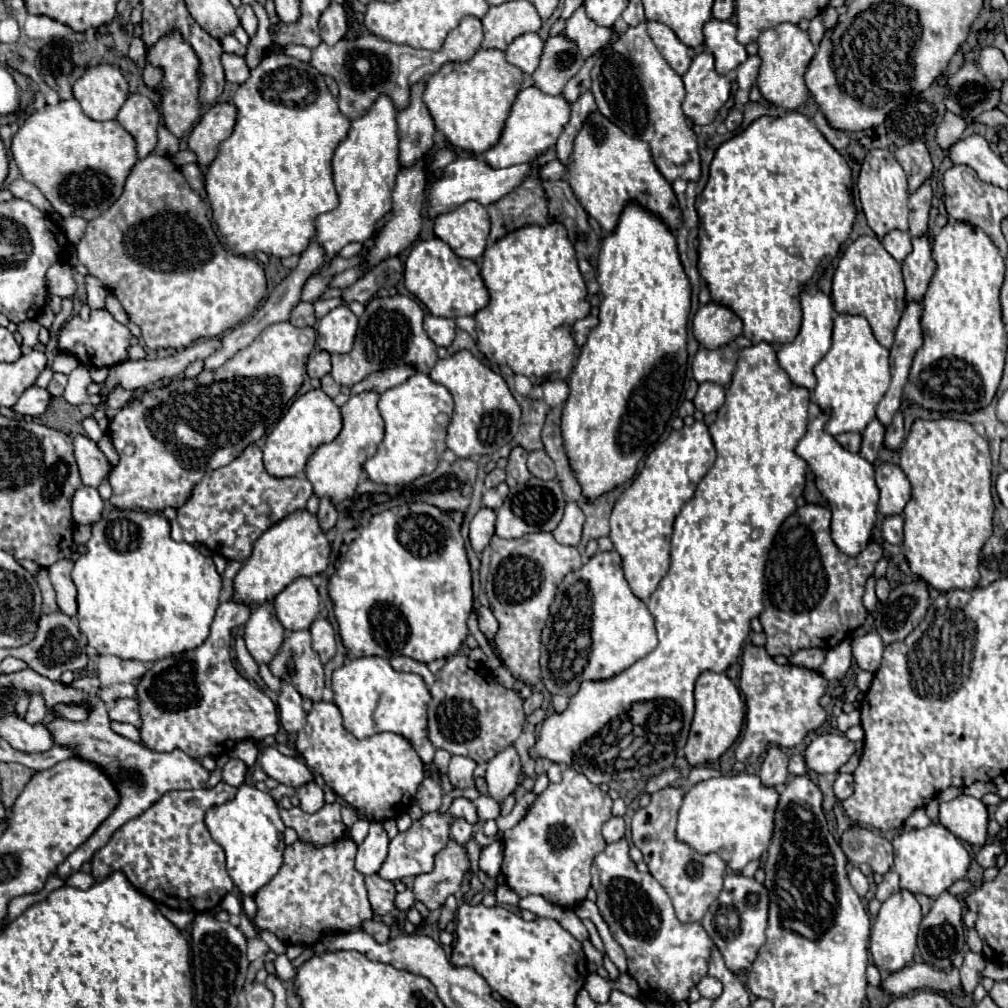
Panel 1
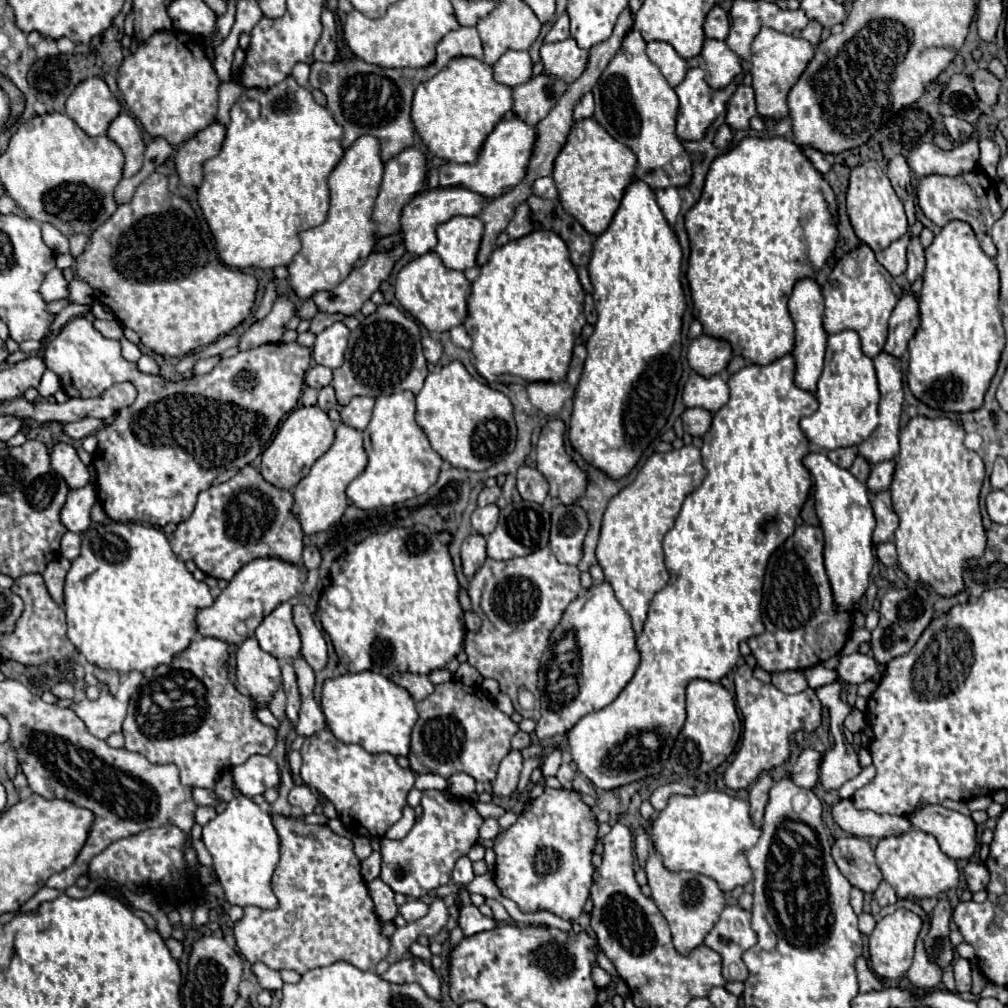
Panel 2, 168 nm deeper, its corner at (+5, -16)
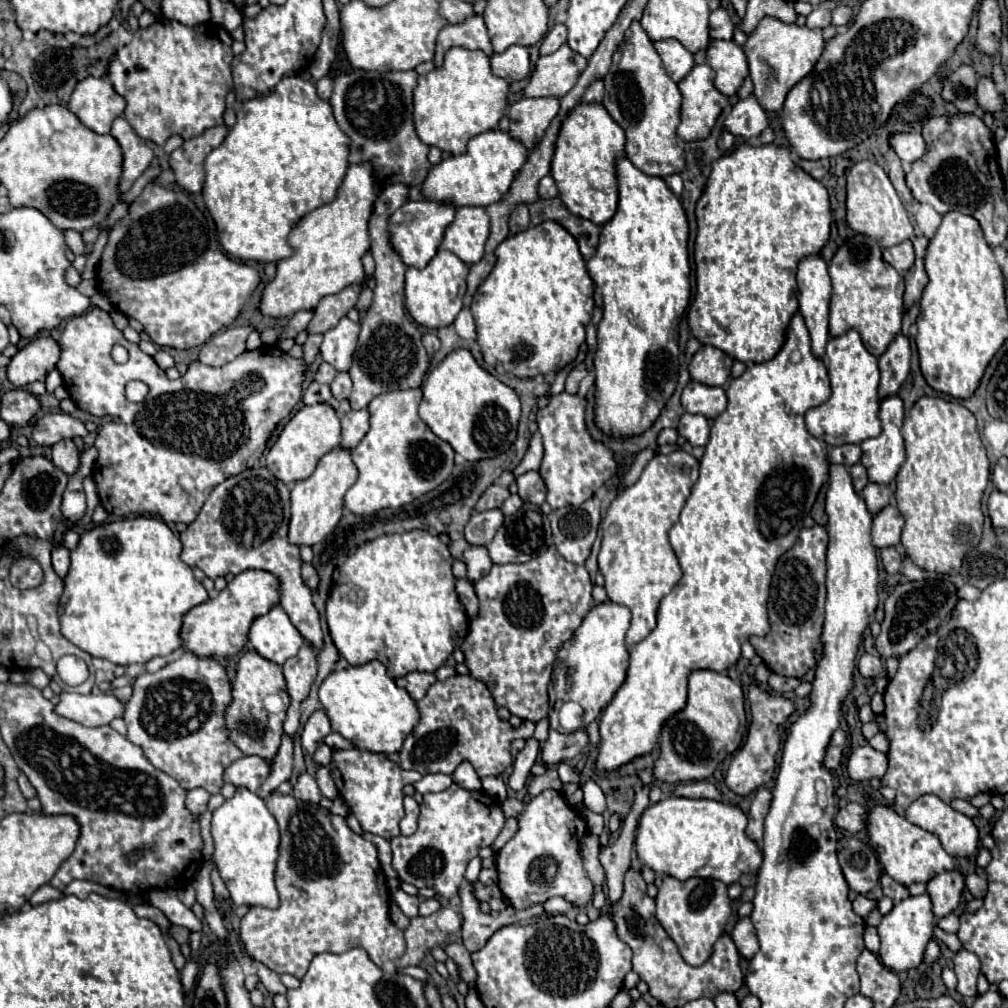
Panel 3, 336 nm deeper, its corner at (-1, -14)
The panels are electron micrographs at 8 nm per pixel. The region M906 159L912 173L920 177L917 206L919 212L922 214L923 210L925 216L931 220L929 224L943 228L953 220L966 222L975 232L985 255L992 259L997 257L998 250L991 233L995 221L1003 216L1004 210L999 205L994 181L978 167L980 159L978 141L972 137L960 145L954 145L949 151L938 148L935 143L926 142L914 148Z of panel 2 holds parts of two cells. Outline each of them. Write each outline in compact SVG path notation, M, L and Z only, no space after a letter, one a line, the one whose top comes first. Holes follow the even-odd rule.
M972 137L952 150L945 151L935 143L924 143L914 148L906 156L912 173L919 177L931 175L958 177L978 169L980 149L978 141Z
M978 168L972 173L958 177L936 174L920 177L917 196L919 212L921 214L922 210L925 212L925 216L931 220L931 223L929 223L931 226L937 225L939 228L943 228L953 220L966 222L975 232L985 255L992 259L997 257L998 250L995 243L993 243L991 233L995 221L1003 216L1004 210L999 205L994 181L991 181L983 171Z

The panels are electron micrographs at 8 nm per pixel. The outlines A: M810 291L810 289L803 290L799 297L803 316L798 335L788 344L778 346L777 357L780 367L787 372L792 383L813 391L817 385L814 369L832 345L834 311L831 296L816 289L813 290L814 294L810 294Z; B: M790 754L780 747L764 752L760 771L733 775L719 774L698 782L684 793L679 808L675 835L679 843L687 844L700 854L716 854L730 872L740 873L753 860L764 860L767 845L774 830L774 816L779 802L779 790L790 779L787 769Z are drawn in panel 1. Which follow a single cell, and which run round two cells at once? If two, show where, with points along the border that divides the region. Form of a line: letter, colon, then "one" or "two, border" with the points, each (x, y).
A: one
B: two, border (756, 772), (756, 775), (764, 785), (778, 790)

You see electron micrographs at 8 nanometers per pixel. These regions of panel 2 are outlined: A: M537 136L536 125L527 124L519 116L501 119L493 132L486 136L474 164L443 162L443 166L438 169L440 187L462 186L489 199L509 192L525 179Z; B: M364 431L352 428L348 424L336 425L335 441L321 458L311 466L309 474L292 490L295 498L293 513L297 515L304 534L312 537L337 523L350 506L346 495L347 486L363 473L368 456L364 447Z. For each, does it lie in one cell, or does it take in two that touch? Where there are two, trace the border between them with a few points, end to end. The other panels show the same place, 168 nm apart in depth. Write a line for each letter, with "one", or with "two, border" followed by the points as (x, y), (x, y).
A: one
B: one

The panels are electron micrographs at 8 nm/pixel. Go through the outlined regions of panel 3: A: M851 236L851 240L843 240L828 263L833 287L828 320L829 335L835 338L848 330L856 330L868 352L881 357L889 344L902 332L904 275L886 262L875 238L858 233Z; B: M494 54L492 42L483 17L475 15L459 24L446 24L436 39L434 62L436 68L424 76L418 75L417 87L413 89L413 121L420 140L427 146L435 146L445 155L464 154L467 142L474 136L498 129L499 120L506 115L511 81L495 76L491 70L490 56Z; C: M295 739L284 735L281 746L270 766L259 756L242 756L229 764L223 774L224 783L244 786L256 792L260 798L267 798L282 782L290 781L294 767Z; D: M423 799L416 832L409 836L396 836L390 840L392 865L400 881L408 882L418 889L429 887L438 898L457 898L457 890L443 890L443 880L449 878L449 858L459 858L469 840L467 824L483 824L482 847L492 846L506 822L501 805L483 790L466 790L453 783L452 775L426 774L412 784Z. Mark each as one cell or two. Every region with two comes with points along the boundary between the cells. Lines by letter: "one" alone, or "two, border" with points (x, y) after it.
A: one
B: two, border (489, 57), (480, 49), (457, 45), (444, 54), (442, 64), (436, 67)
C: two, border (271, 766), (271, 771), (256, 790), (257, 792)
D: two, border (453, 783), (445, 789), (422, 795)

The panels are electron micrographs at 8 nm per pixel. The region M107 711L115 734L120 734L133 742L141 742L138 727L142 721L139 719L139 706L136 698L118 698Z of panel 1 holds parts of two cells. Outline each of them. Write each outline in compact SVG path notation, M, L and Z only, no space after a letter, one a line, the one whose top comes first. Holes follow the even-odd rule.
M118 698L107 711L111 721L125 722L136 727L142 724L139 719L139 706L136 698Z
M111 721L111 727L115 734L120 734L120 736L133 740L133 742L141 742L138 727L133 726L133 724Z

